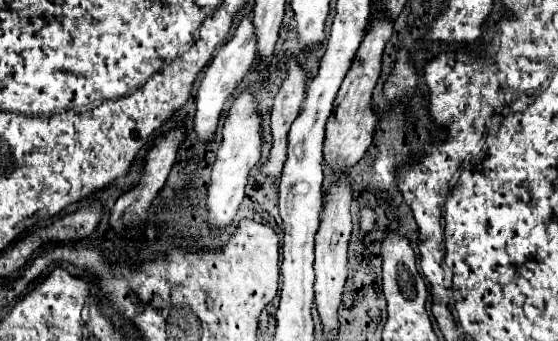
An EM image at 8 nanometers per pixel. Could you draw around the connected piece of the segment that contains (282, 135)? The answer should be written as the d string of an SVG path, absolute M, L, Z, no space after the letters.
M294 55L286 57L286 79L274 99L274 107L270 115L274 145L272 145L270 161L262 169L266 175L280 177L282 173L282 165L286 161L286 147L288 147L288 129L298 117L300 103L306 93L306 83L308 83L308 77L306 77L306 71L300 67L298 59Z

